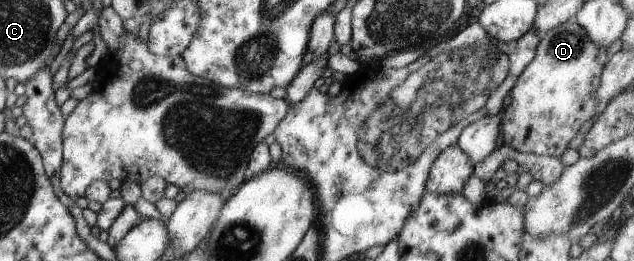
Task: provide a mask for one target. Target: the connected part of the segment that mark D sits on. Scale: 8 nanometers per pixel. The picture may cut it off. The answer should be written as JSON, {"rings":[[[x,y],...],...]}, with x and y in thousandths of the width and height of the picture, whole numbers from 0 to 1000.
{"rings":[[[894,77],[863,115],[852,138],[839,230],[826,257],[804,341],[804,398],[792,421],[792,464],[787,475],[789,544],[819,586],[882,605],[894,571],[896,544],[909,521],[918,471],[945,429],[948,406],[942,402],[938,345],[945,326],[950,257],[959,226],[956,184],[943,184],[907,77]]]}

